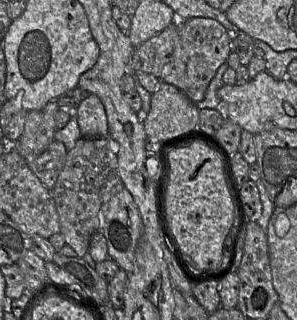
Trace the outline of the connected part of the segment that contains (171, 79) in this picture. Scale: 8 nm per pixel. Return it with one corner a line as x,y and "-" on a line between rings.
202,17
179,20
172,59
159,79
177,87
196,104
204,99
211,80
230,52
231,35
218,21

